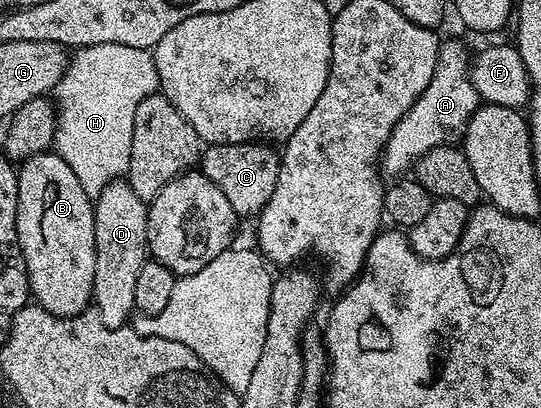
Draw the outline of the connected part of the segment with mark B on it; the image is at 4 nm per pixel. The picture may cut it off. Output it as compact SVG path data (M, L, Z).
M55 151L39 153L28 158L18 169L18 211L16 230L18 243L28 272L30 297L37 305L55 317L77 317L92 305L94 287L94 223L96 210L90 193L83 189L78 177Z

